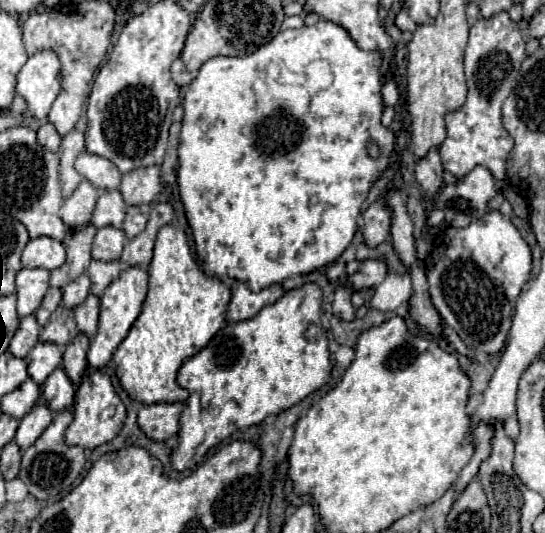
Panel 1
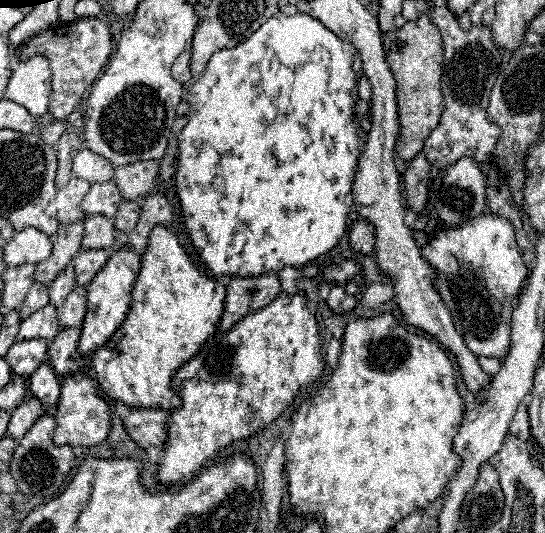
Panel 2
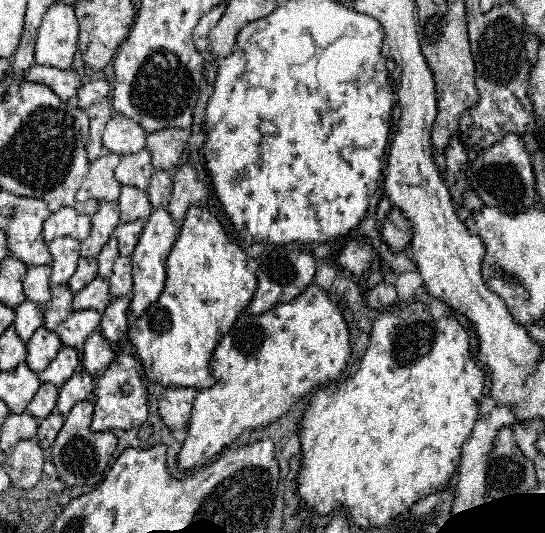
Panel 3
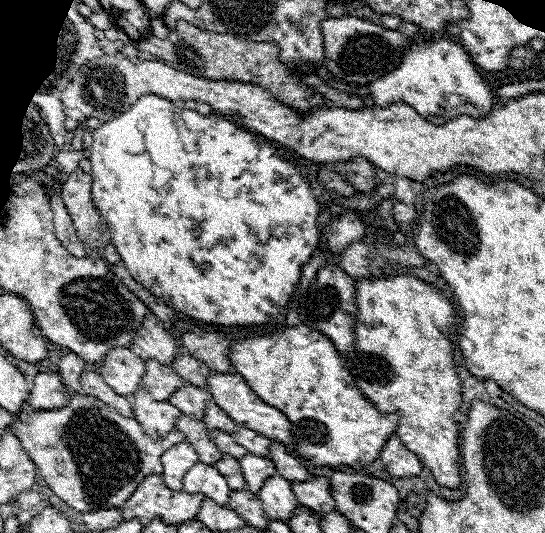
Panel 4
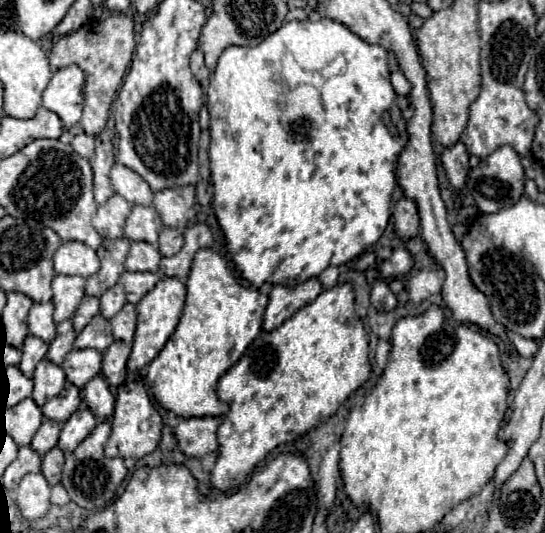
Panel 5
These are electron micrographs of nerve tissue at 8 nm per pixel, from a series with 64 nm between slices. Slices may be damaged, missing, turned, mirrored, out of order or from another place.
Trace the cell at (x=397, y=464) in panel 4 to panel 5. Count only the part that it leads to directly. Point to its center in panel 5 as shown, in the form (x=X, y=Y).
(x=196, y=437)

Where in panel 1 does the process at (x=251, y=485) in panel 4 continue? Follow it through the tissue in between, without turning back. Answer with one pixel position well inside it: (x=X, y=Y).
(x=62, y=329)

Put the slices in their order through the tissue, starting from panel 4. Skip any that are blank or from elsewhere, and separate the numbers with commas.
4, 3, 2, 5, 1

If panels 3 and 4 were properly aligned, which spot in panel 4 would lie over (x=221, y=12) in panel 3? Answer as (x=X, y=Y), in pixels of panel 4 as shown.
(x=66, y=219)

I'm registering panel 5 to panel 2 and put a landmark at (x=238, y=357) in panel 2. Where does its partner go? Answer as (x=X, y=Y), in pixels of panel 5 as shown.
(x=280, y=363)

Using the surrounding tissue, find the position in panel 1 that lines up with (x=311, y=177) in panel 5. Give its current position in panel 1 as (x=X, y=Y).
(x=277, y=180)

